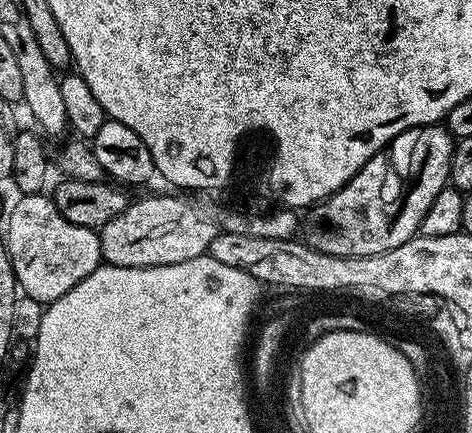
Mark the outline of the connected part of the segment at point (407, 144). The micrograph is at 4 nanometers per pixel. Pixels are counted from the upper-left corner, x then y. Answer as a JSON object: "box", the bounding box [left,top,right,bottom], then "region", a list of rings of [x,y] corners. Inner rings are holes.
{"box":[304,122,454,256],"region":[[[441,122],[420,124],[418,128],[409,128],[399,134],[387,149],[393,177],[381,188],[380,159],[367,161],[365,167],[353,175],[351,187],[339,189],[335,195],[312,205],[311,210],[304,213],[304,243],[332,256],[374,256],[403,246],[403,242],[418,235],[423,214],[427,214],[439,190],[449,184],[454,143],[448,127]],[[352,196],[353,209],[349,212]]]}

